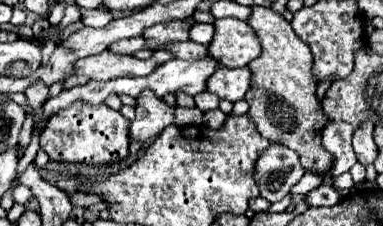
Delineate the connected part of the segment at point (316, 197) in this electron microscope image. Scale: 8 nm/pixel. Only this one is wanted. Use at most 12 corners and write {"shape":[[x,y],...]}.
{"shape":[[333,178],[307,192],[303,200],[309,208],[335,206],[341,192]]}

